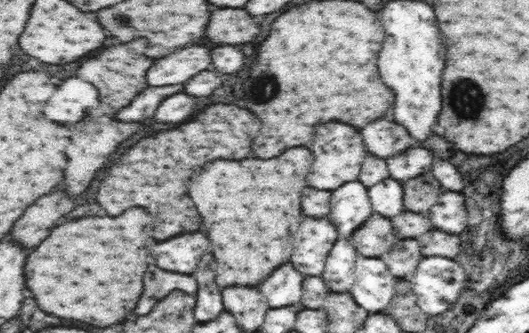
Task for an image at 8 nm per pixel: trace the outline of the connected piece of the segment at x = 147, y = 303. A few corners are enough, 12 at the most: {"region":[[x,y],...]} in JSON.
{"region":[[148,265],[144,293],[136,313],[148,315],[152,307],[180,289],[196,293],[192,275],[170,273]]}

